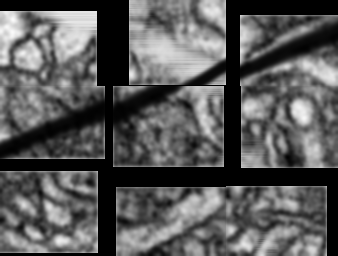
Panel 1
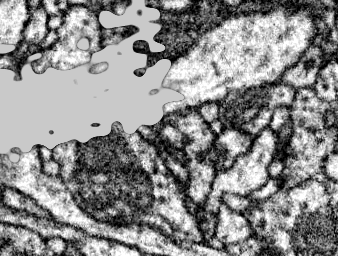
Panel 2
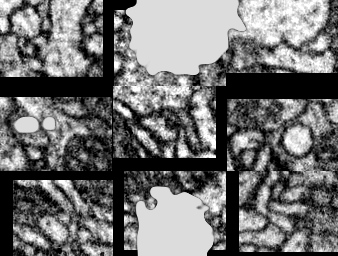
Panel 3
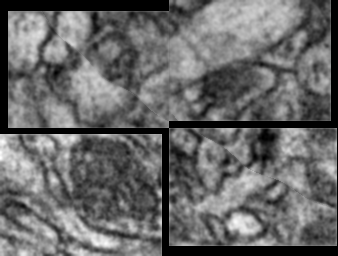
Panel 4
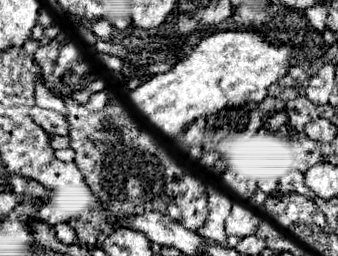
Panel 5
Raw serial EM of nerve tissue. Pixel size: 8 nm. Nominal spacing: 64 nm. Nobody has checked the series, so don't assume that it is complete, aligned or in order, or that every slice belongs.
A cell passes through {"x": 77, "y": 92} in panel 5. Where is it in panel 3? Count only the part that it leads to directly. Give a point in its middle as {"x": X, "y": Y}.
{"x": 65, "y": 59}

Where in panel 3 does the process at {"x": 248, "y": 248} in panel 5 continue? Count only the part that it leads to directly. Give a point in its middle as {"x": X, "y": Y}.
{"x": 272, "y": 237}

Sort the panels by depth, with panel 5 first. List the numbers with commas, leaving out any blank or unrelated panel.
5, 2, 4, 3, 1

